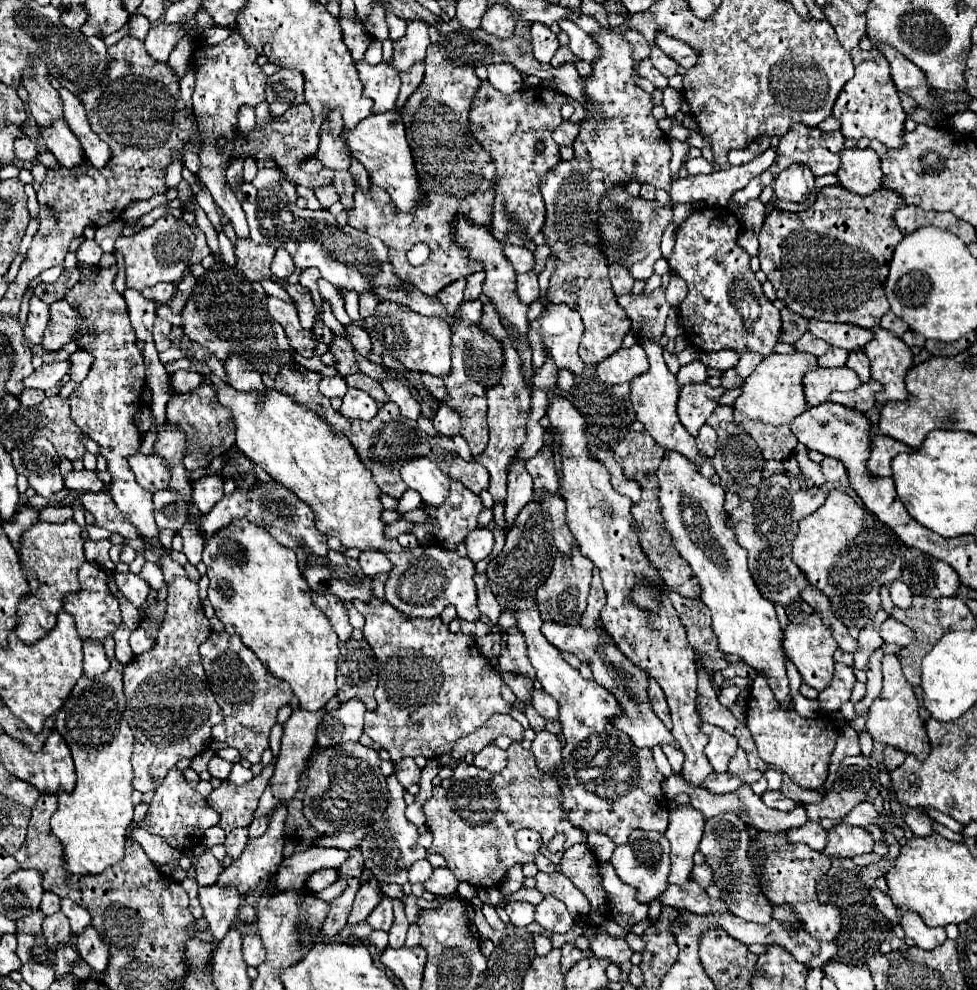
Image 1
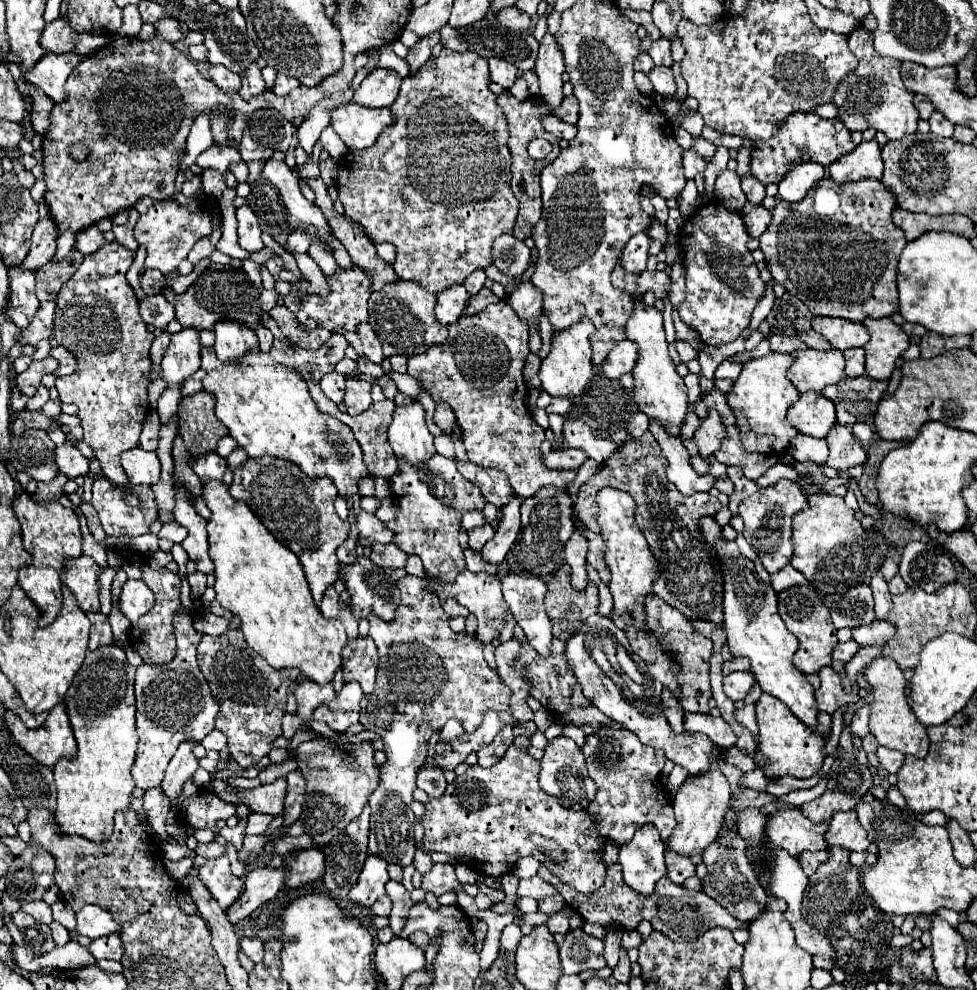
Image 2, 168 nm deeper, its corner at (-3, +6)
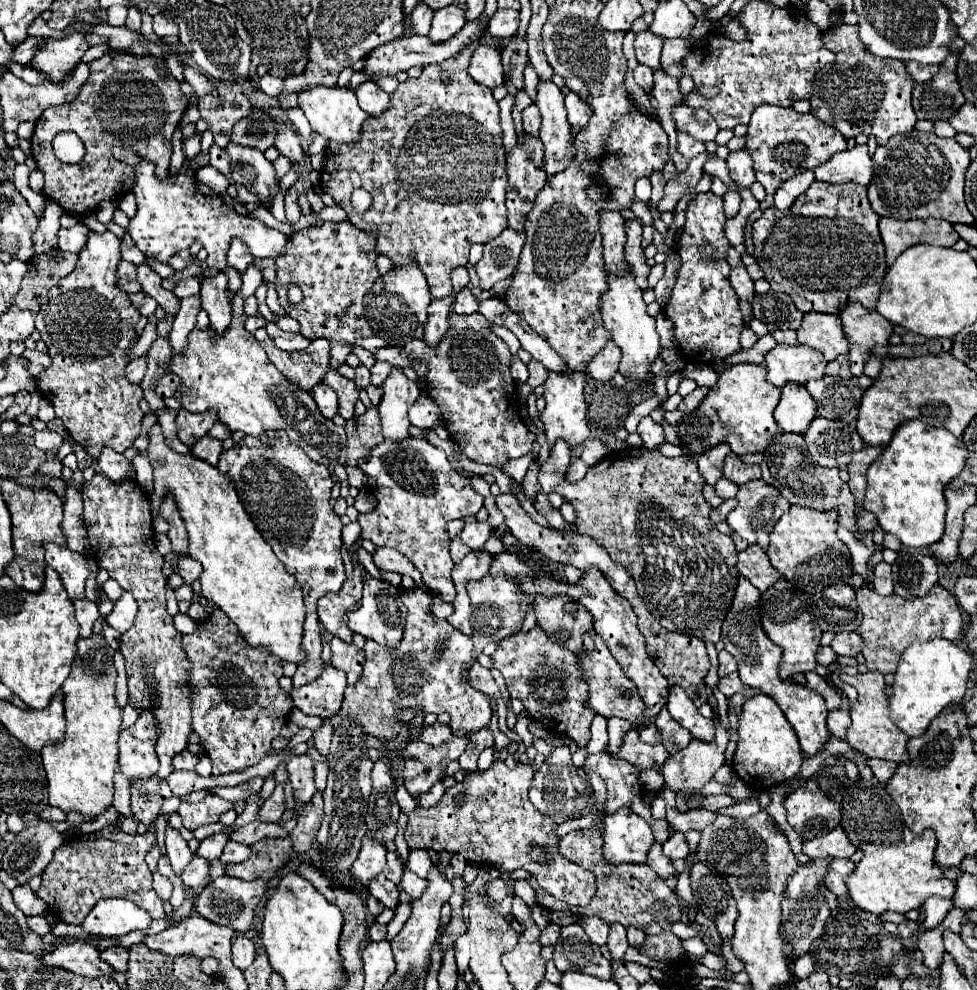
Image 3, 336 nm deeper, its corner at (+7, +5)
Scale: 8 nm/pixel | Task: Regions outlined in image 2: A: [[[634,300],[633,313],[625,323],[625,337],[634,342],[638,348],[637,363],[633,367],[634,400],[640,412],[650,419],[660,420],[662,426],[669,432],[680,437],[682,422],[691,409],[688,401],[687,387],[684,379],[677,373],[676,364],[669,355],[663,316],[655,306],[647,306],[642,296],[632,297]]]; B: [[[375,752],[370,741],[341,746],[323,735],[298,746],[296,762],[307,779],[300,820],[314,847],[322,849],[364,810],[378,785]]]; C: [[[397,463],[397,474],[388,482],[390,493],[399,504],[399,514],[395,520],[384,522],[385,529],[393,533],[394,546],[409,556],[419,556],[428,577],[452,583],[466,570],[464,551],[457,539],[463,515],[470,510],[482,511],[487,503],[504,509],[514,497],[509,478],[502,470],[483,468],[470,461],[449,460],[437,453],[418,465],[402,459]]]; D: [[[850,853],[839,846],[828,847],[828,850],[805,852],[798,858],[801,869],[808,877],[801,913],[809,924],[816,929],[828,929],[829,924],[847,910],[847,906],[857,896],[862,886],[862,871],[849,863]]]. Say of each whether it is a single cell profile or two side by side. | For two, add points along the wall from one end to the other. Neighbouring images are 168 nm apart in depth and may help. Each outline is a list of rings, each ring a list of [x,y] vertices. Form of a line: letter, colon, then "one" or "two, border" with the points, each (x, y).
A: one
B: one
C: two, border (456, 461), (455, 464), (458, 470), (479, 488), (483, 497), (488, 502)
D: two, border (828, 850), (828, 856), (808, 877)

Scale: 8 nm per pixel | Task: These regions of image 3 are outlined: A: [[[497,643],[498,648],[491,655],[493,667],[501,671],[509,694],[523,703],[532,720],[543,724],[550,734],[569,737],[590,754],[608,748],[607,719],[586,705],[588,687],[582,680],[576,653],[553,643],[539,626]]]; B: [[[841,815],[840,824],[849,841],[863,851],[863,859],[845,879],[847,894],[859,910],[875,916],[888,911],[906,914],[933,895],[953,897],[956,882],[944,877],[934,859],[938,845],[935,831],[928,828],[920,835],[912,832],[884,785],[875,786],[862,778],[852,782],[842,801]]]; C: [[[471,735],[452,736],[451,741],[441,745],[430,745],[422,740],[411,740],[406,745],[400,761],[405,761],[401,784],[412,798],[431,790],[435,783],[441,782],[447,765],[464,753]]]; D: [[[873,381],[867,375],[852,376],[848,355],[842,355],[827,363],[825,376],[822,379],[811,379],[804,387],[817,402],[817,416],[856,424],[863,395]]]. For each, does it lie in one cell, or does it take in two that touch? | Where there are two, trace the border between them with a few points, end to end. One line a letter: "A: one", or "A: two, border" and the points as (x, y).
A: two, border (596, 715), (590, 722), (590, 738), (585, 747)
B: one
C: one
D: two, border (825, 375), (839, 376), (852, 376)

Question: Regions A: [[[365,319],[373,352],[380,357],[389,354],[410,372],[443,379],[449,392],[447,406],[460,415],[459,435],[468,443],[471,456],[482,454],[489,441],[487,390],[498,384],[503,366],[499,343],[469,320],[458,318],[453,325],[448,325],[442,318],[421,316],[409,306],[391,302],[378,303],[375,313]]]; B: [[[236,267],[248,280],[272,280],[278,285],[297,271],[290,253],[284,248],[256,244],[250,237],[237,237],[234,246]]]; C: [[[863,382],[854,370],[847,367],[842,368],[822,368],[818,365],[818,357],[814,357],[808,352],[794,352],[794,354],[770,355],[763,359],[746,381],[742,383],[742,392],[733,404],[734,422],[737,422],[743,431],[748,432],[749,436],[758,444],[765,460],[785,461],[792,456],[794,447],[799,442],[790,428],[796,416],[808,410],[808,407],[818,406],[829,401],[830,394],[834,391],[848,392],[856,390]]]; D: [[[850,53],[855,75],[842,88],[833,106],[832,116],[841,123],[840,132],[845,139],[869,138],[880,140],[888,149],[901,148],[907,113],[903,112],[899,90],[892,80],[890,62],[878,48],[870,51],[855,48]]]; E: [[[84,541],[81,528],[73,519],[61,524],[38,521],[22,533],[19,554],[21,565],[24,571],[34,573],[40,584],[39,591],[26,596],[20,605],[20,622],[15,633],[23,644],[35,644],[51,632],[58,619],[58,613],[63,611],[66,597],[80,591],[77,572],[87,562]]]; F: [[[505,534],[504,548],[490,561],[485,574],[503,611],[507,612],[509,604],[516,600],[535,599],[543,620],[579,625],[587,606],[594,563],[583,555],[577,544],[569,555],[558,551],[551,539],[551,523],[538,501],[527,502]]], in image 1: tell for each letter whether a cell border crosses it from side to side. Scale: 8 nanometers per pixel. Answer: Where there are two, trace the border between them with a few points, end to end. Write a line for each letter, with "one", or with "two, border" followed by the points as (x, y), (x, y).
A: two, border (451, 325), (450, 371), (444, 379)
B: two, border (275, 249), (270, 269), (282, 280)
C: two, border (819, 367), (808, 371), (802, 377), (803, 394), (809, 406)
D: one
E: one
F: two, border (559, 551), (553, 559), (549, 573), (535, 588), (535, 598)

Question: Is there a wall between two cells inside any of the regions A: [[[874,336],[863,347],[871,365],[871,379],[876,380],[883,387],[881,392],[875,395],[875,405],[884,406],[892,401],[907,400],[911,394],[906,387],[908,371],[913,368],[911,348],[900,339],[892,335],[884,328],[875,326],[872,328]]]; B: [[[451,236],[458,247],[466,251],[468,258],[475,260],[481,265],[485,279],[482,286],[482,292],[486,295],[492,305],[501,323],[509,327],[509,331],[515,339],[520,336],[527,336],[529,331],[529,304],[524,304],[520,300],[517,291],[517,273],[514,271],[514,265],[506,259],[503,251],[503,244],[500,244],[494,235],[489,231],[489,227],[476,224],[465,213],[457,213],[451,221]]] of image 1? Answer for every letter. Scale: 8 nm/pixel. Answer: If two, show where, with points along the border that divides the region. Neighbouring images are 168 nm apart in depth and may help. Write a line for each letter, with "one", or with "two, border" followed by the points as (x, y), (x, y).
A: one
B: one

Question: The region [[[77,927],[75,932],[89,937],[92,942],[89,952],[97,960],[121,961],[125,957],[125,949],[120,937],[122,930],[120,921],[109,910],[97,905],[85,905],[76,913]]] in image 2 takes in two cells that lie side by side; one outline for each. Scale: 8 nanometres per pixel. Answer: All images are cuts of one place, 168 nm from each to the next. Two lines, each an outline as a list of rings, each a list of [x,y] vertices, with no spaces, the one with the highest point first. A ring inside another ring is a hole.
[[[85,905],[76,915],[75,932],[91,940],[108,936],[108,934],[118,934],[122,930],[120,921],[116,921],[115,915],[101,906]]]
[[[120,933],[108,934],[108,936],[101,936],[101,938],[92,940],[88,950],[97,960],[105,958],[106,960],[121,961],[125,957]]]

